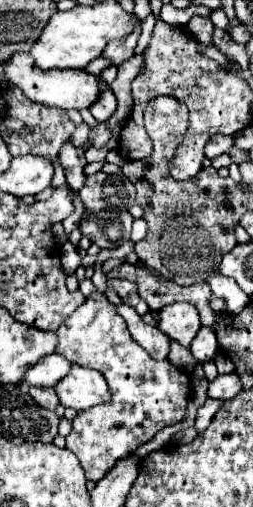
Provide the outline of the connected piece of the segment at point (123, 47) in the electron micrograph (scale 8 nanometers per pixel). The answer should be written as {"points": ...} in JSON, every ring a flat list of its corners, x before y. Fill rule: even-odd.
{"points":[[137,19,134,31,129,34,122,42,121,40,111,40,101,56,109,59,113,65,119,66,121,63,134,55,134,49,137,46,141,34,141,21]]}

